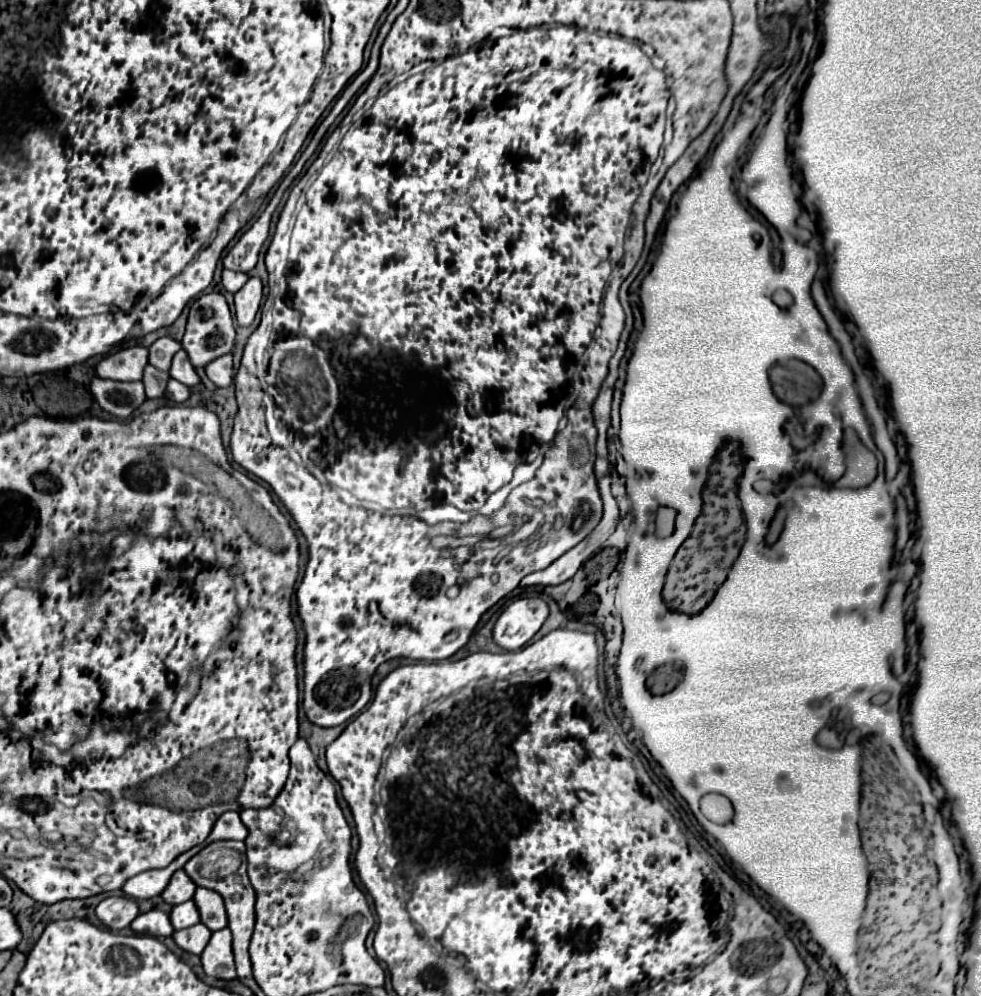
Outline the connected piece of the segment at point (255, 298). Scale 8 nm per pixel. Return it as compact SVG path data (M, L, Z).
M250 277L246 285L234 295L238 325L248 327L254 321L260 309L260 301L262 301L262 281L260 277Z

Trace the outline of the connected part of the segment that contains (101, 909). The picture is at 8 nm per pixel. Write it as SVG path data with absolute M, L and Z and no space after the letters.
M112 895L98 903L96 915L108 929L124 929L138 917L138 903L130 897Z

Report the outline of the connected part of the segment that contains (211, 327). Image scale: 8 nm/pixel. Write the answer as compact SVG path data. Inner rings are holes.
M212 291L212 293L204 293L202 297L198 297L192 303L190 313L188 313L188 325L186 325L186 333L184 333L182 345L184 345L192 365L194 367L204 367L210 361L218 359L220 355L226 355L226 353L232 351L234 335L236 335L236 329L234 329L234 323L232 323L232 315L230 315L228 303L226 303L222 293Z

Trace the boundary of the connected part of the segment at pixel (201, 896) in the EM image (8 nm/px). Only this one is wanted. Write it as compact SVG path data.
M198 887L194 893L194 903L200 911L200 921L210 929L210 931L218 931L222 927L226 927L226 909L224 909L224 901L222 897L206 887Z

